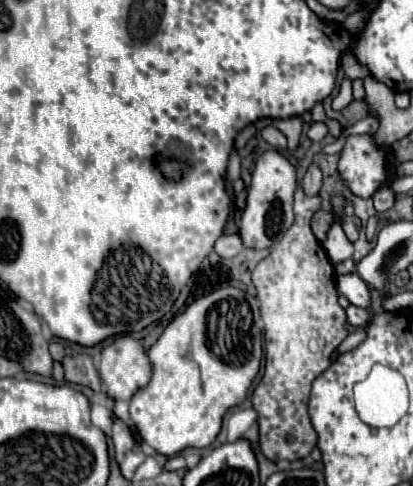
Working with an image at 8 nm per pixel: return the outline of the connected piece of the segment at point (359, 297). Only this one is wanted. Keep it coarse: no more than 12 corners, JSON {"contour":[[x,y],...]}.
{"contour":[[356,273],[336,277],[352,305],[370,307],[370,291]]}

